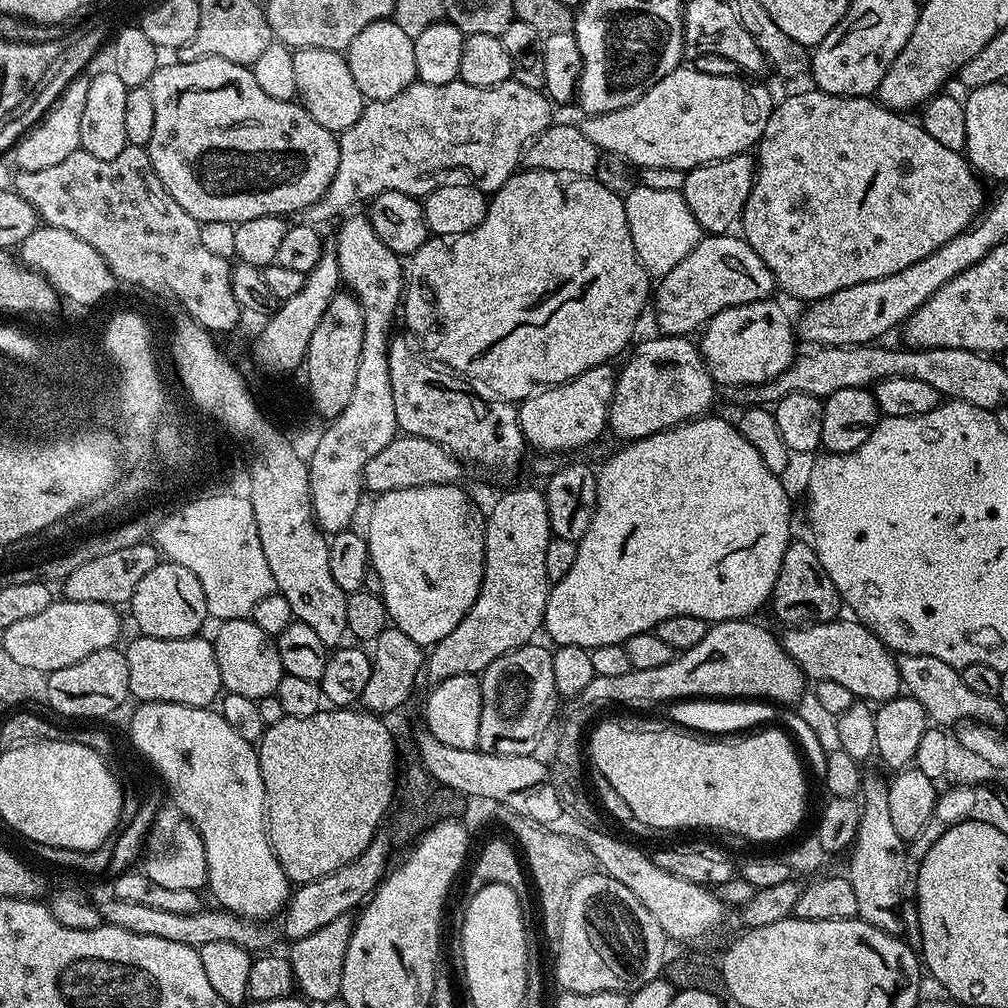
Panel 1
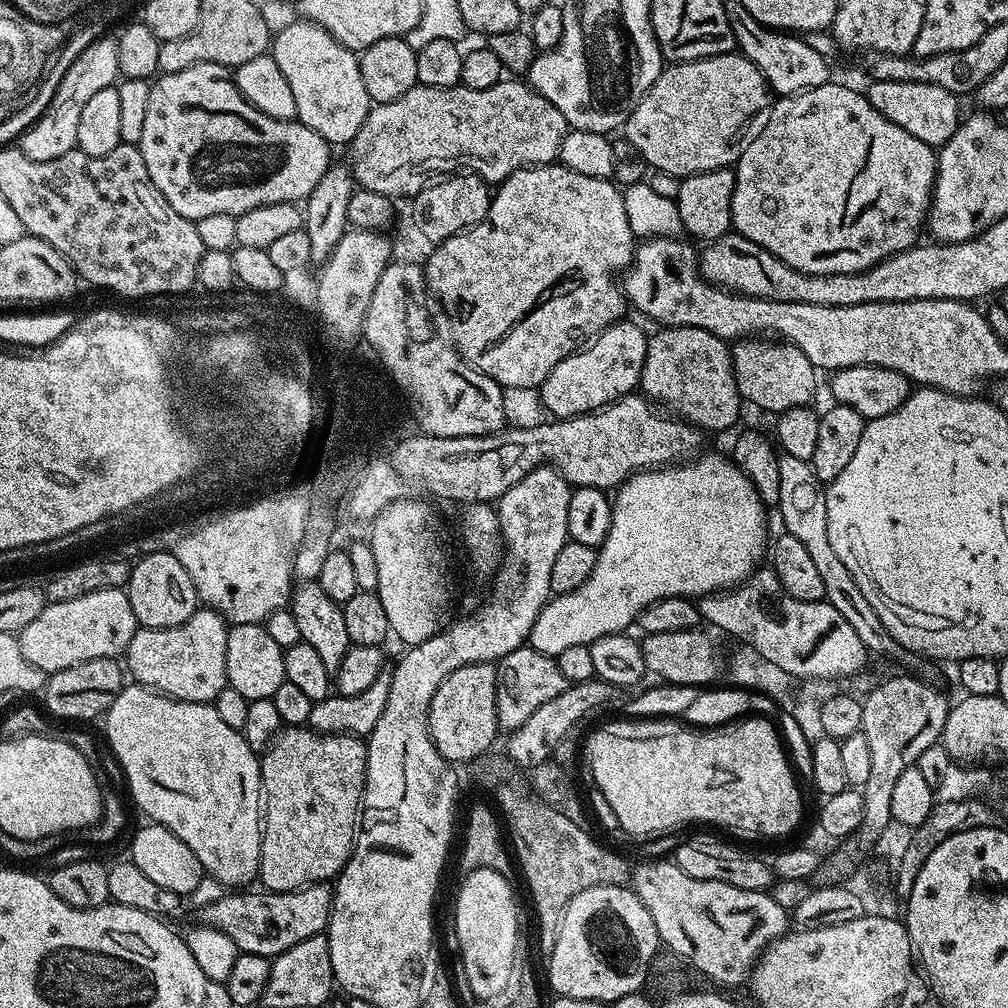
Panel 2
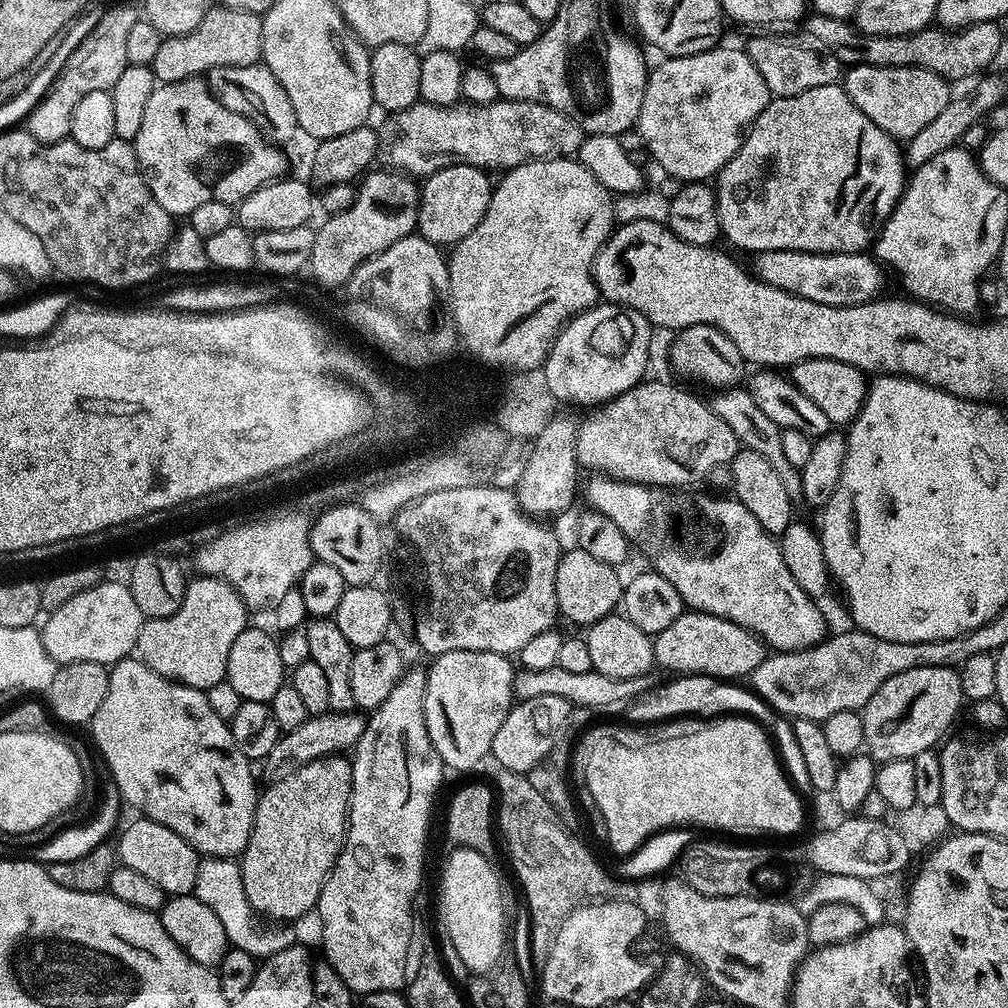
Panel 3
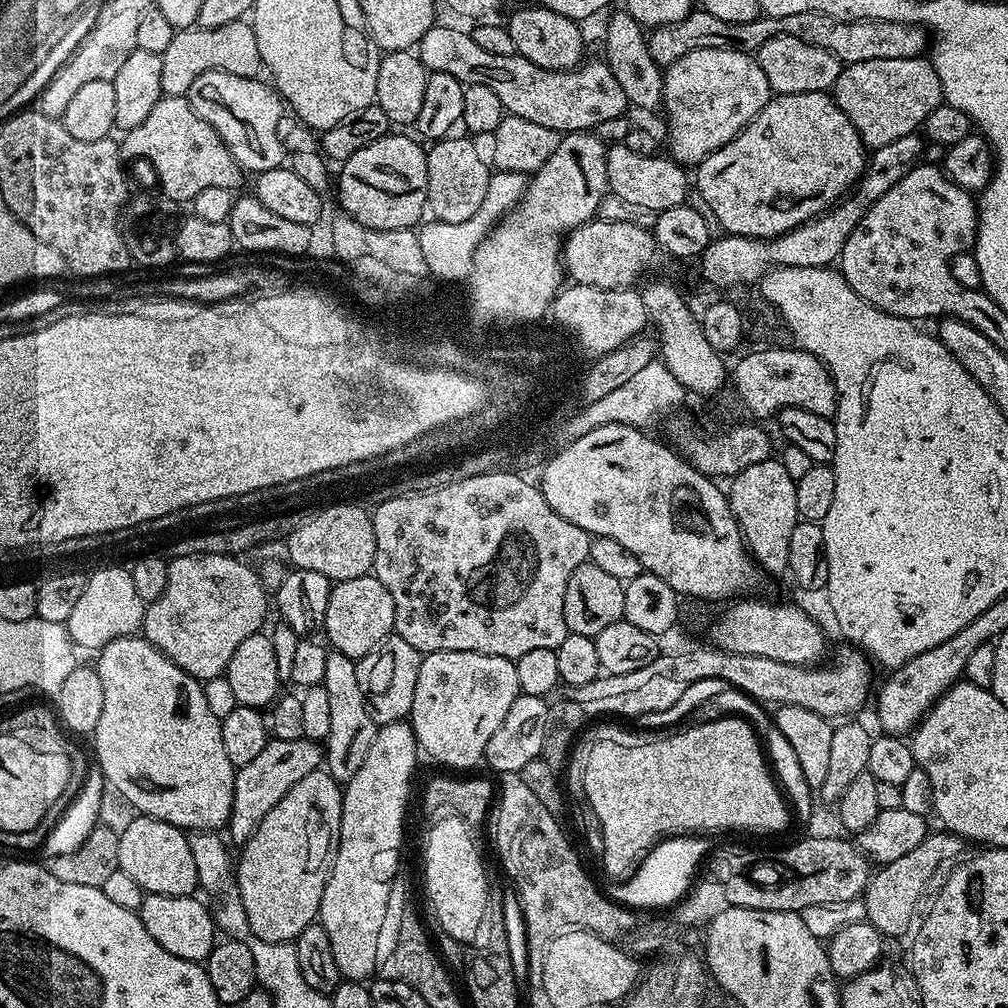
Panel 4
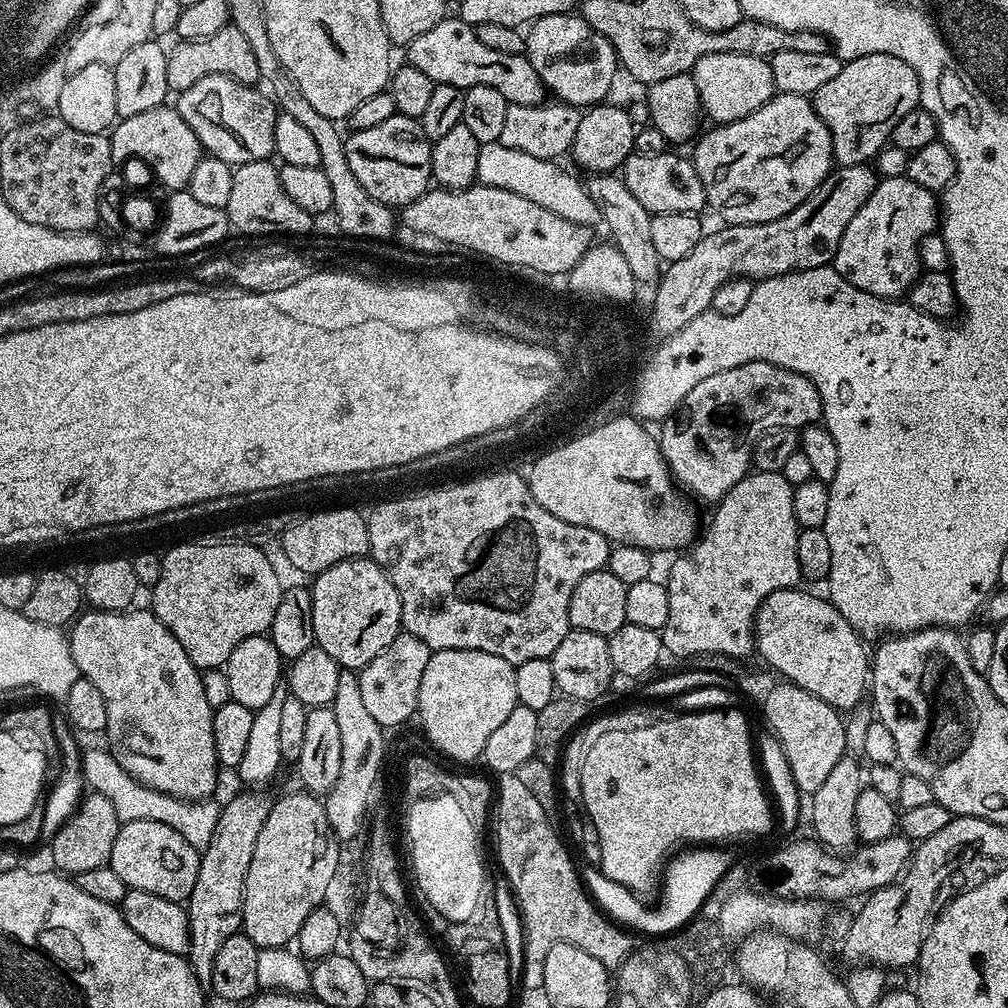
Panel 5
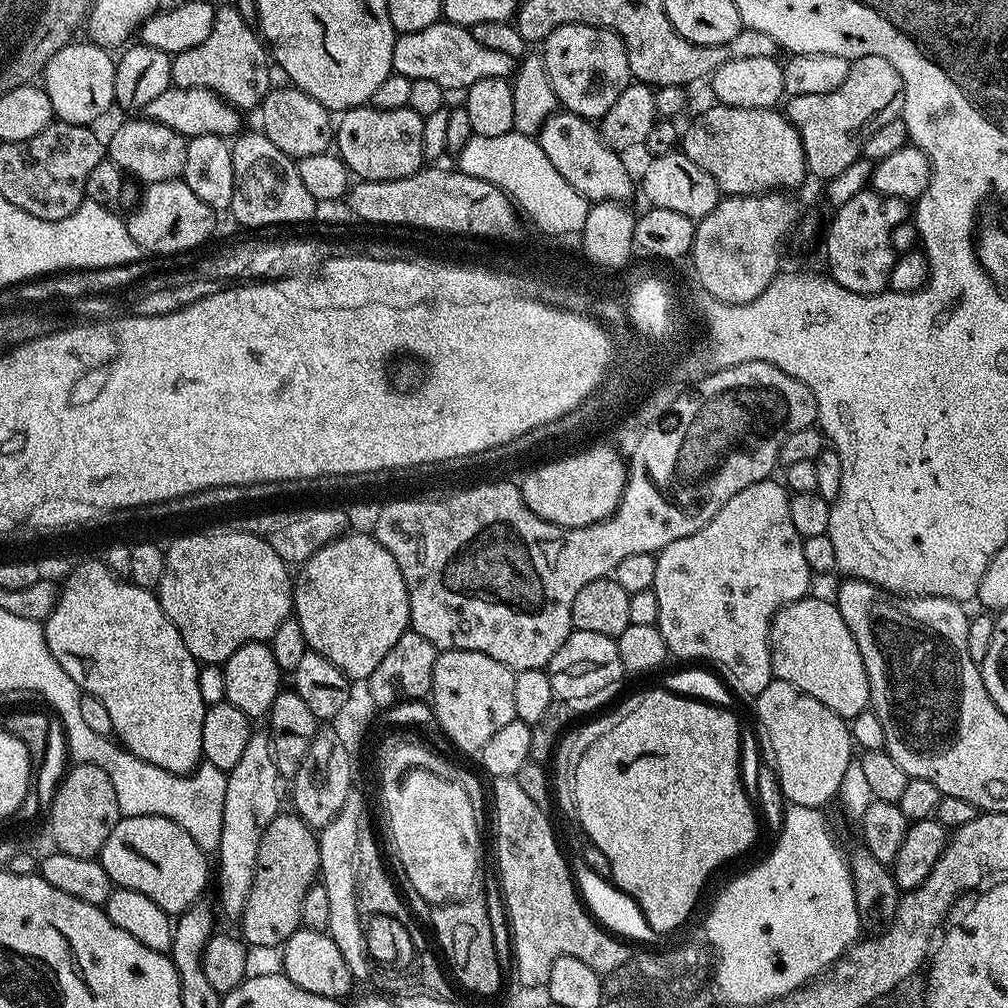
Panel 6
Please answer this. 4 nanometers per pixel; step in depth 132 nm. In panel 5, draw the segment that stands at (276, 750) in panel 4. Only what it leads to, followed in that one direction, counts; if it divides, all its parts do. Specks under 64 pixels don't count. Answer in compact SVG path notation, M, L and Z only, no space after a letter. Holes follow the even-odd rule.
M240 790L233 800L223 801L218 818L218 826L214 826L214 834L210 838L210 846L200 852L198 878L194 878L194 890L190 890L186 901L188 925L190 926L190 946L186 953L188 964L194 970L201 988L208 990L212 986L214 970L214 954L218 954L222 942L236 932L241 931L244 923L244 891L246 890L246 874L250 870L250 858L254 858L254 846L258 843L258 834L262 830L262 822L266 822L268 811L273 801L267 800L260 790Z

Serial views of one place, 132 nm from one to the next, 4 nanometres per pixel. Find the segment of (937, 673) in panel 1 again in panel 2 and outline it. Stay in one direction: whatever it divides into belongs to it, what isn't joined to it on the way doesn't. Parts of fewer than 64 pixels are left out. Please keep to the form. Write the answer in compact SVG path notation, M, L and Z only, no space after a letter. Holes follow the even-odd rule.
M780 452L778 455L778 511L783 531L789 532L810 554L818 570L818 575L822 577L824 587L824 599L850 626L854 626L854 634L862 638L864 647L869 653L881 652L884 656L901 655L902 649L899 642L882 626L874 606L866 602L862 590L858 590L858 582L842 566L842 558L834 554L834 546L830 546L830 534L826 534L826 488L820 479L814 474L811 463L802 458L794 458L790 454Z

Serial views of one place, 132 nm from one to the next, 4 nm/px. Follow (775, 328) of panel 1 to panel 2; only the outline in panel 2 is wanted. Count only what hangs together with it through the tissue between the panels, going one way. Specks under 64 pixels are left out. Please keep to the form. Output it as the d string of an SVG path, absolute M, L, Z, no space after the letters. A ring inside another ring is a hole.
M741 338L731 345L732 373L740 391L741 401L753 404L764 412L779 414L791 408L807 408L816 396L816 376L818 369L812 365L810 358L798 350L798 346L786 344L779 338Z

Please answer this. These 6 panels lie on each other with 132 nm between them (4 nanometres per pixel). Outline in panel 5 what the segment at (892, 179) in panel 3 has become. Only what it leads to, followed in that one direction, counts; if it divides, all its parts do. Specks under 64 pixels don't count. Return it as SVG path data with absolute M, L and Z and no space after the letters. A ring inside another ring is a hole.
M776 92L766 103L758 110L754 110L754 114L750 114L741 120L735 120L729 124L716 124L708 133L701 135L695 141L696 149L690 152L692 165L698 170L698 178L702 178L702 186L704 187L704 198L709 209L713 208L718 215L721 216L725 225L729 224L765 224L766 222L774 222L774 218L782 218L786 214L790 214L790 210L798 207L808 195L811 194L819 186L824 179L828 177L829 172L834 167L832 159L832 139L830 138L830 130L822 118L818 118L818 114L812 108L812 101L809 97L799 96L798 94L786 94L785 92Z

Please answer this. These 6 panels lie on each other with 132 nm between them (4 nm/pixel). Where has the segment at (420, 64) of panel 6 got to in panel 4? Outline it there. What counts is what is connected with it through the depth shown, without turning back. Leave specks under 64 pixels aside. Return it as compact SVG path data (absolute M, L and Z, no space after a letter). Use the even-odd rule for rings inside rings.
M443 22L426 30L418 45L418 55L429 72L454 74L465 86L490 86L507 115L528 119L561 134L595 130L600 123L625 115L630 108L618 79L604 62L584 62L567 72L546 70L520 55L486 54L465 29L463 32L460 28L447 28Z

